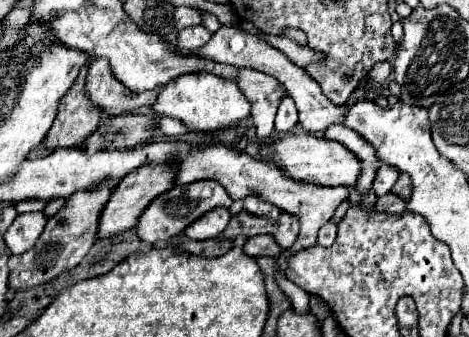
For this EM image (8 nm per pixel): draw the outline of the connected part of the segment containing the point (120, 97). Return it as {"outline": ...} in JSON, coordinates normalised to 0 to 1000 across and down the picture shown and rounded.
{"outline":[[[198,175],[181,234],[181,276],[194,306],[203,306],[220,341],[267,341],[296,318],[326,312],[335,276],[275,276],[254,240],[241,240],[232,217],[232,187]]]}

